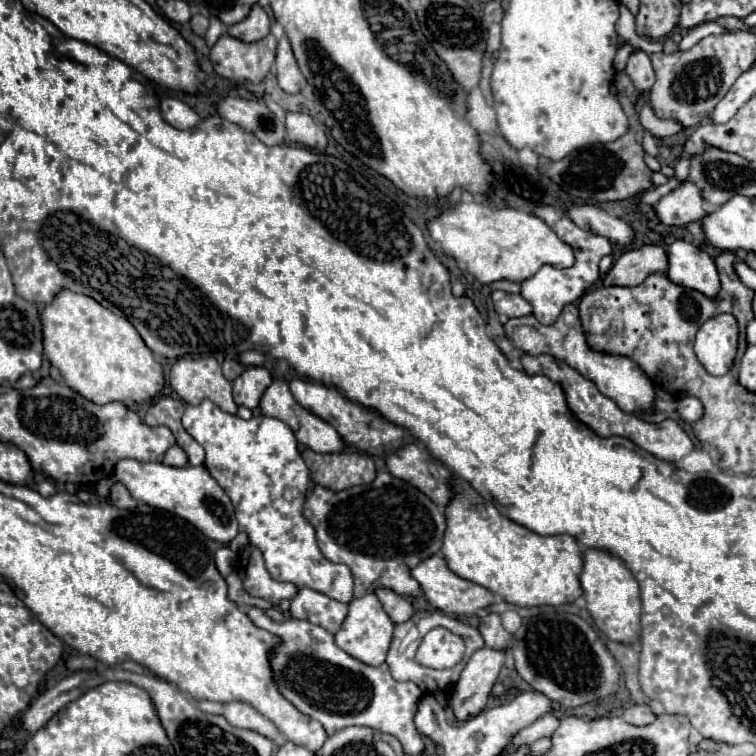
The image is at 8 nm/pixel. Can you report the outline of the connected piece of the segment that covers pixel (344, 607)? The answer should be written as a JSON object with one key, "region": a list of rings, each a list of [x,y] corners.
{"region":[[[300,588],[298,594],[292,598],[290,616],[308,620],[316,626],[326,628],[330,634],[336,634],[340,624],[344,622],[348,614],[348,604],[336,602],[334,598],[328,598],[326,594],[320,594],[312,588]]]}

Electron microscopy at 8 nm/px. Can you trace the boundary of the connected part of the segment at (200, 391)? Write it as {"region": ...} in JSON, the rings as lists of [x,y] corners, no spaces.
{"region":[[[211,354],[178,358],[170,370],[170,386],[188,404],[198,406],[202,400],[210,398],[224,412],[238,412],[232,398],[232,384],[222,376],[221,365]]]}

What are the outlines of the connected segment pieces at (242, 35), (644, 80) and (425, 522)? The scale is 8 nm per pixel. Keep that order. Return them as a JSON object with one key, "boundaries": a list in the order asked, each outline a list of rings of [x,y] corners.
{"boundaries":[[[[258,4],[252,6],[248,18],[244,18],[242,22],[228,28],[228,34],[242,42],[262,40],[264,36],[268,36],[268,32],[270,32],[270,18]]],[[[642,50],[634,52],[632,58],[628,60],[628,64],[626,64],[626,74],[630,76],[630,80],[634,82],[636,90],[640,90],[640,92],[648,92],[648,90],[654,86],[654,80],[656,80],[652,62],[650,62],[648,54],[642,52]]],[[[378,470],[372,484],[342,492],[314,486],[306,498],[304,516],[316,528],[322,554],[330,562],[342,562],[352,570],[356,598],[372,592],[376,586],[390,588],[400,596],[418,598],[422,588],[410,570],[440,552],[446,530],[444,512],[420,490],[386,470]]]]}

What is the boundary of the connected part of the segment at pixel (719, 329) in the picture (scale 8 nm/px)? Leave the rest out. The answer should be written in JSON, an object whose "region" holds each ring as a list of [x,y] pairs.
{"region":[[[718,314],[706,320],[696,334],[696,356],[706,372],[722,376],[732,368],[738,344],[738,324],[732,314]]]}

